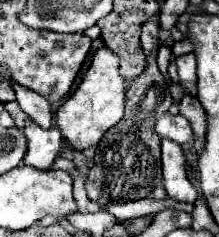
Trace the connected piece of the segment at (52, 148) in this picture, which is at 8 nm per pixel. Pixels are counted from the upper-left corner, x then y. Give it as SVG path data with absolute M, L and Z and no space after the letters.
M28 123L24 127L24 135L28 139L28 153L24 157L24 165L32 165L36 169L52 169L56 157L62 151L64 139L58 127L42 129L36 123Z

